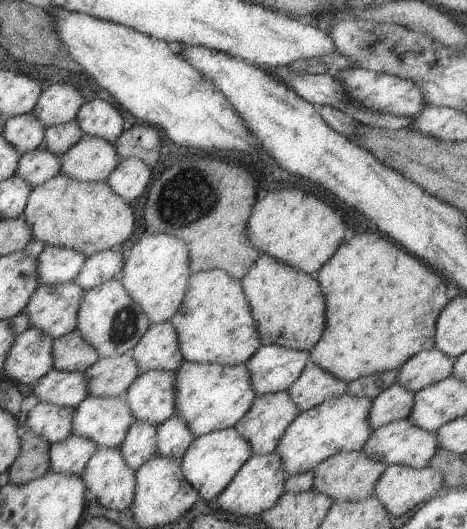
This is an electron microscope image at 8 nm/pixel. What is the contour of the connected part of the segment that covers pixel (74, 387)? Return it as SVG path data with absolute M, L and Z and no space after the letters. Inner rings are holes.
M53 367L26 392L35 395L39 402L75 409L88 396L88 387L84 372L68 372Z

